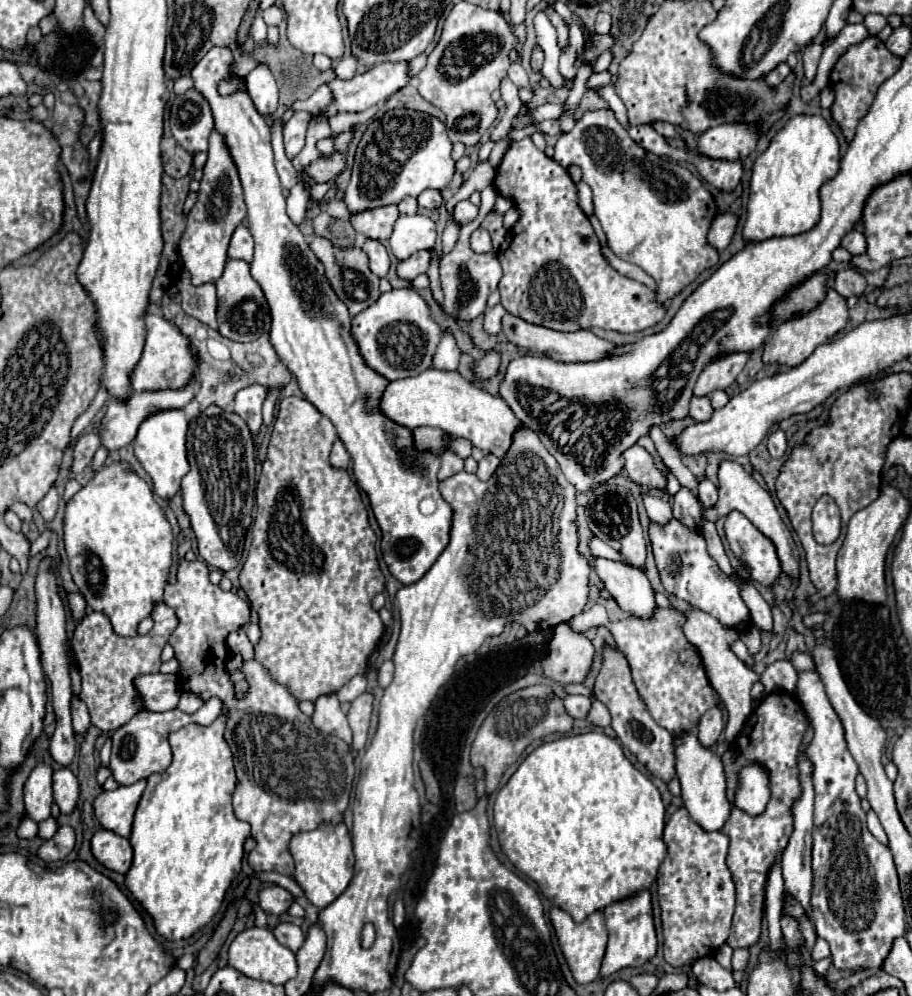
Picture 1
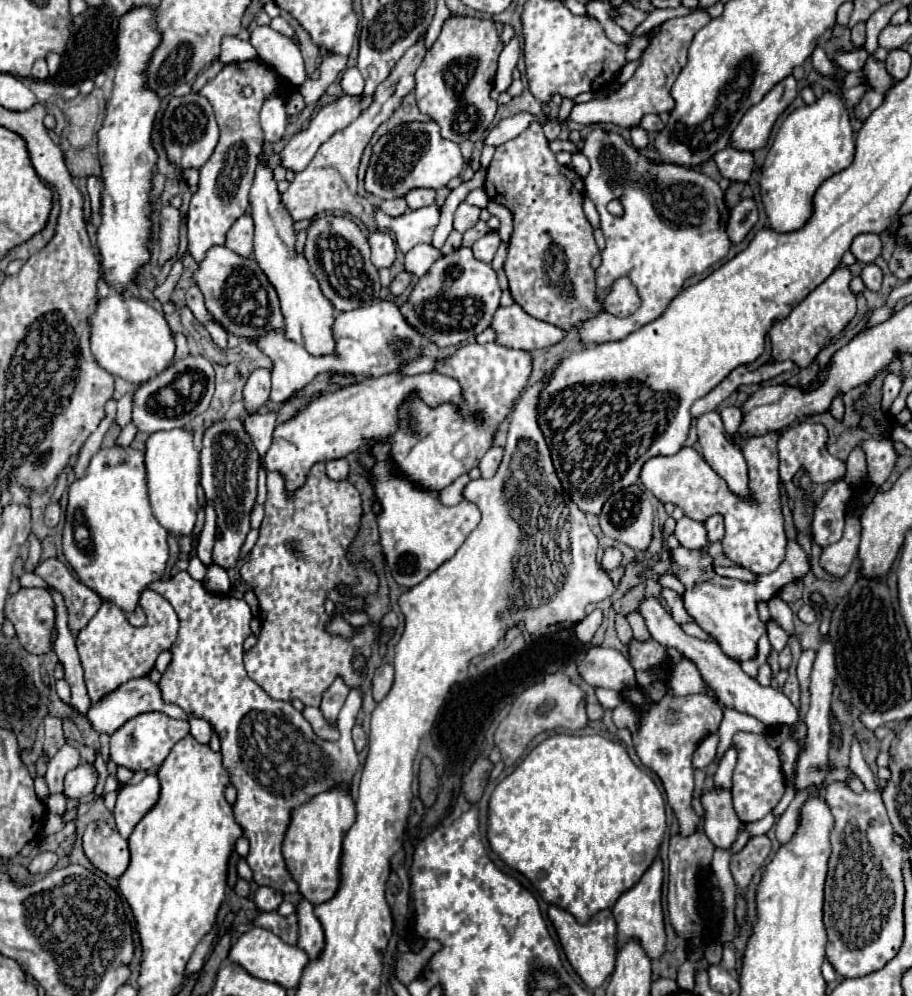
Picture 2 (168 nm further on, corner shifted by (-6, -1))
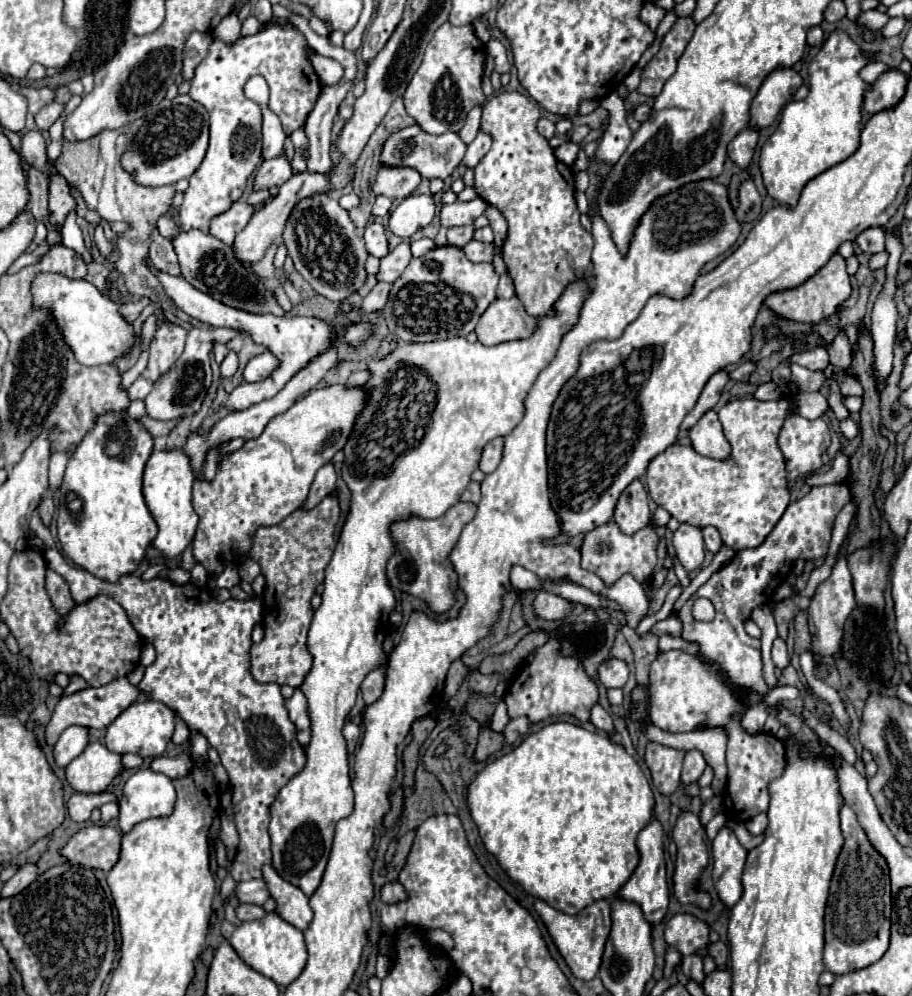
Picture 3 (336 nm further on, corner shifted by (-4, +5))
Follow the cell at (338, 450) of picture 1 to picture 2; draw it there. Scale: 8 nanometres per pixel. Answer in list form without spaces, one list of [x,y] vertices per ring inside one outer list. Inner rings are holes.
[[[335,458],[331,462],[327,462],[327,476],[331,480],[343,480],[349,474],[349,462],[347,458]]]

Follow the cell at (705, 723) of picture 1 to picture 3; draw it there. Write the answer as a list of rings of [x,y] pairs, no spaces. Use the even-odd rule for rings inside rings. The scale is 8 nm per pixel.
[[[689,750],[689,752],[685,754],[685,762],[683,762],[681,784],[683,784],[683,786],[689,786],[689,784],[697,782],[697,780],[699,780],[699,776],[703,774],[705,766],[707,766],[707,764],[705,764],[703,754],[701,754],[701,752],[697,752],[697,750]]]

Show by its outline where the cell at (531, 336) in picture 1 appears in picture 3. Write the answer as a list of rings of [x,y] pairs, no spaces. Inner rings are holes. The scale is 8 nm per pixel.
[[[517,296],[509,300],[497,298],[483,312],[481,320],[477,322],[475,334],[481,344],[495,346],[507,340],[529,338],[535,326],[537,326],[535,316],[529,316],[523,310],[523,304],[519,302]]]

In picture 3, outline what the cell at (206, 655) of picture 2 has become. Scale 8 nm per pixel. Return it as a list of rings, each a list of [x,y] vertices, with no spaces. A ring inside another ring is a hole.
[[[45,550],[47,566],[59,572],[71,588],[75,602],[85,602],[93,596],[105,594],[111,596],[117,604],[121,604],[137,630],[137,634],[155,646],[157,658],[151,666],[147,666],[143,680],[139,682],[139,690],[145,692],[151,700],[159,700],[169,706],[191,732],[199,732],[207,738],[209,746],[219,752],[221,764],[229,774],[231,786],[231,804],[233,804],[233,822],[239,830],[239,848],[231,866],[231,876],[239,880],[261,878],[261,866],[271,864],[271,844],[269,844],[269,804],[275,800],[281,786],[289,782],[303,766],[305,766],[305,750],[297,742],[295,726],[291,724],[287,710],[283,706],[283,696],[277,684],[261,684],[251,676],[251,632],[255,624],[263,618],[263,602],[261,598],[251,598],[245,602],[229,598],[227,602],[217,602],[209,598],[205,590],[199,590],[193,584],[171,584],[165,578],[153,578],[143,582],[139,576],[127,574],[117,582],[107,582],[95,578],[91,572],[83,568],[71,568],[59,550]]]

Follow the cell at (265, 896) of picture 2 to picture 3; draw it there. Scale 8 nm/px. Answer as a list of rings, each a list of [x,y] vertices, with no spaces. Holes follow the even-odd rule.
[[[247,880],[247,882],[237,882],[235,896],[239,902],[261,906],[269,898],[269,890],[263,880]]]

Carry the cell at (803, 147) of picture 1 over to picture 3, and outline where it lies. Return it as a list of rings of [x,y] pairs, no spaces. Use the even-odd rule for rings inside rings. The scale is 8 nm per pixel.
[[[833,30],[829,38],[825,40],[819,54],[809,64],[809,96],[801,102],[787,102],[787,106],[781,112],[781,120],[777,130],[771,134],[771,138],[765,142],[761,150],[761,174],[763,182],[767,186],[767,192],[771,198],[775,198],[779,204],[795,206],[799,200],[799,194],[803,186],[815,178],[817,174],[825,172],[827,168],[843,162],[859,148],[859,134],[861,134],[861,108],[865,92],[871,88],[863,78],[859,76],[861,68],[875,60],[875,54],[863,52],[843,30]]]

